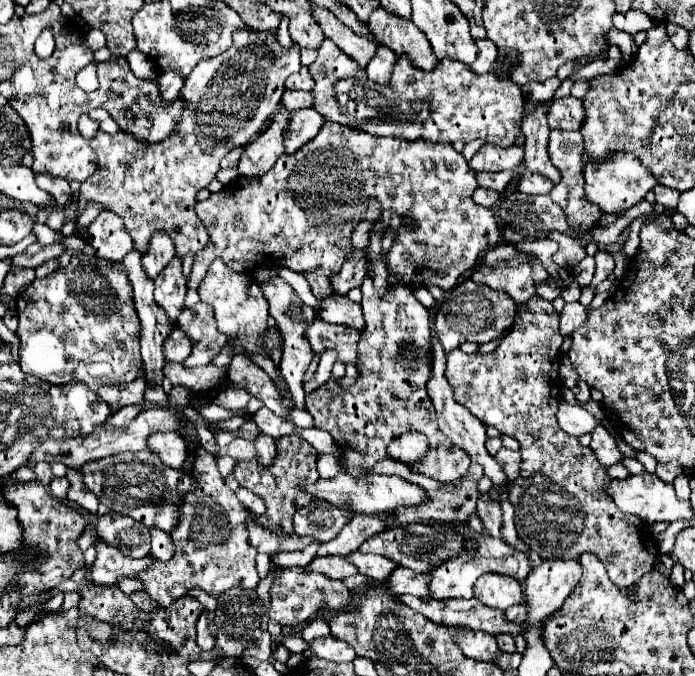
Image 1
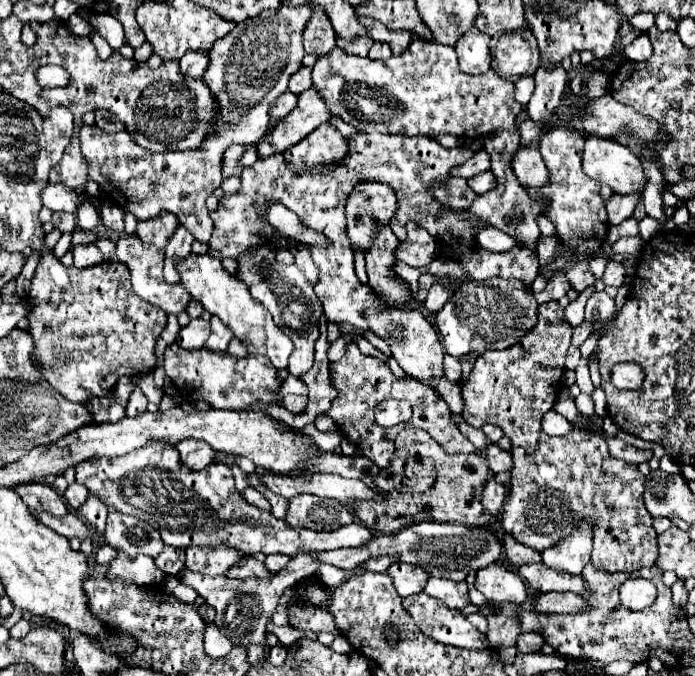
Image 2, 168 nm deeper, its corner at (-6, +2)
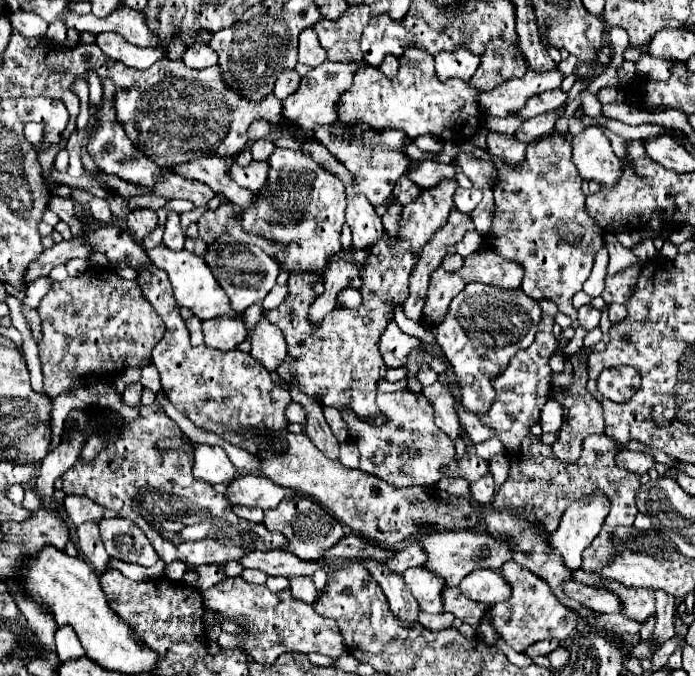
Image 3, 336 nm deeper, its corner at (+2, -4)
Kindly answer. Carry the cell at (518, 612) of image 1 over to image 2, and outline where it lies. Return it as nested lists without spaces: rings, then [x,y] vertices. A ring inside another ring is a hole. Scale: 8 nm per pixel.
[[[541,593],[533,601],[533,609],[543,613],[577,613],[583,607],[585,601],[575,593]]]

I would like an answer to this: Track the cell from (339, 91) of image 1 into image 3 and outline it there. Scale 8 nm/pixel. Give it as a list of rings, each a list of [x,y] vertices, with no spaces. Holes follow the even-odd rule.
[[[413,47],[407,49],[401,57],[401,69],[395,79],[387,79],[379,69],[371,65],[359,67],[351,89],[341,97],[339,123],[351,125],[361,119],[373,127],[403,129],[411,139],[429,133],[441,137],[443,141],[463,143],[477,131],[481,123],[477,97],[479,93],[475,87],[461,79],[449,79],[445,83],[439,81],[433,67],[433,55]]]

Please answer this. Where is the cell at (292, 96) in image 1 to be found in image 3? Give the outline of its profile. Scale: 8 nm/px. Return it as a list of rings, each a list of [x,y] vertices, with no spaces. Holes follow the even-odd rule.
[[[257,119],[257,121],[255,121],[255,123],[251,123],[251,127],[247,129],[247,133],[249,133],[249,139],[251,139],[251,141],[257,141],[257,139],[267,137],[267,135],[269,135],[269,131],[271,131],[271,125],[269,125],[269,121],[265,121],[265,119]]]

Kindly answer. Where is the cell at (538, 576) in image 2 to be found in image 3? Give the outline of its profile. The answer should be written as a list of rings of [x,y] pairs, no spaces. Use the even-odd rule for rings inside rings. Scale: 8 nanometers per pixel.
[[[571,581],[563,585],[563,593],[597,613],[623,613],[623,603],[619,603],[619,597],[613,591]]]

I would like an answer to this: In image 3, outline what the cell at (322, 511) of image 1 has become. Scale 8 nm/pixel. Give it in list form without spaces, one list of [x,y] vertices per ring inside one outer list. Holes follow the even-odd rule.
[[[295,495],[295,499],[283,499],[283,503],[279,503],[275,509],[265,511],[263,525],[269,531],[283,533],[287,539],[285,551],[299,555],[299,559],[325,559],[323,551],[327,551],[327,547],[333,547],[345,535],[343,525],[333,515],[329,515],[313,499],[301,495]]]

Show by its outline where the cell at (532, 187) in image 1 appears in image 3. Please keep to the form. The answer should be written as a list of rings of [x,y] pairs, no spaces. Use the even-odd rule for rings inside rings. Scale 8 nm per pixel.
[[[489,133],[487,135],[487,149],[491,155],[503,159],[507,165],[517,167],[525,159],[525,149],[527,143],[515,139],[513,135],[503,135],[503,133]]]

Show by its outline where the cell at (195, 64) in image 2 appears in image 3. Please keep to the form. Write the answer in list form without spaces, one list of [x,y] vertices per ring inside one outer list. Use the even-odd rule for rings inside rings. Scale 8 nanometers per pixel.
[[[195,43],[185,51],[183,63],[191,69],[205,69],[205,67],[211,67],[217,63],[217,55],[215,55],[215,51],[211,51],[211,47],[207,43]]]

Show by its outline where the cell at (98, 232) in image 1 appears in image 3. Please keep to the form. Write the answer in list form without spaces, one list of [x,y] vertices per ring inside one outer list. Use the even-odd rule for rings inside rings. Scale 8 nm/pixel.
[[[91,199],[89,201],[91,207],[91,215],[99,221],[99,223],[109,223],[111,221],[111,211],[109,211],[109,203],[107,199]]]

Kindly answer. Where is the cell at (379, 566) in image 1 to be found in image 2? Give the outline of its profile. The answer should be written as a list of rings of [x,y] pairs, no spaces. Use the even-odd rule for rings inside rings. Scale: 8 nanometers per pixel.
[[[399,563],[399,565],[391,565],[391,569],[387,571],[393,579],[393,585],[397,589],[397,593],[401,597],[413,595],[413,593],[421,593],[423,585],[425,585],[425,577],[429,577],[419,565],[409,565],[409,563]]]

